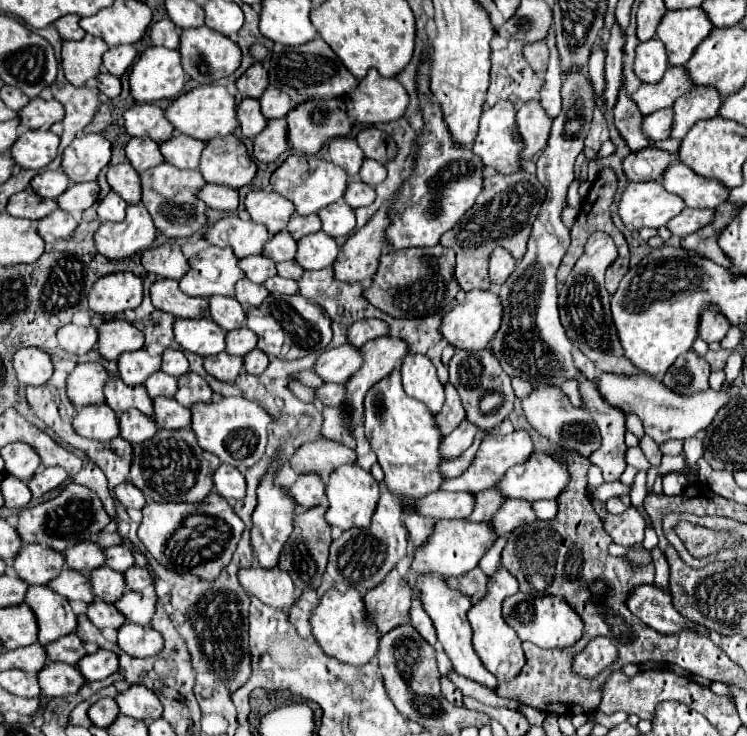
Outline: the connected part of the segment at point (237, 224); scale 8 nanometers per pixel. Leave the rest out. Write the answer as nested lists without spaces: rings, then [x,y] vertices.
[[[225,216],[207,228],[203,238],[211,246],[231,246],[237,258],[261,254],[269,238],[269,232],[263,224],[253,220],[241,220],[239,216]]]

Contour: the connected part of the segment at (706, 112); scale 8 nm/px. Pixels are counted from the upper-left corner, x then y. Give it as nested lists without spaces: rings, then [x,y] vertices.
[[[697,86],[695,90],[683,94],[673,104],[673,126],[671,126],[671,138],[683,140],[683,136],[689,132],[691,126],[695,126],[699,120],[709,120],[719,114],[721,98],[719,94],[709,86]]]

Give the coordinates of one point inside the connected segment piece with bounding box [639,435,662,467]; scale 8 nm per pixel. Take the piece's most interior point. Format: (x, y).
(651, 451)

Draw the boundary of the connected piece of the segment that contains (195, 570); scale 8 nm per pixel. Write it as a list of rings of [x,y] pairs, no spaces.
[[[211,492],[205,502],[149,502],[143,506],[143,522],[137,530],[139,540],[149,550],[149,554],[167,570],[189,572],[201,580],[215,580],[221,570],[231,562],[237,542],[243,534],[243,522],[233,512],[223,496]]]

